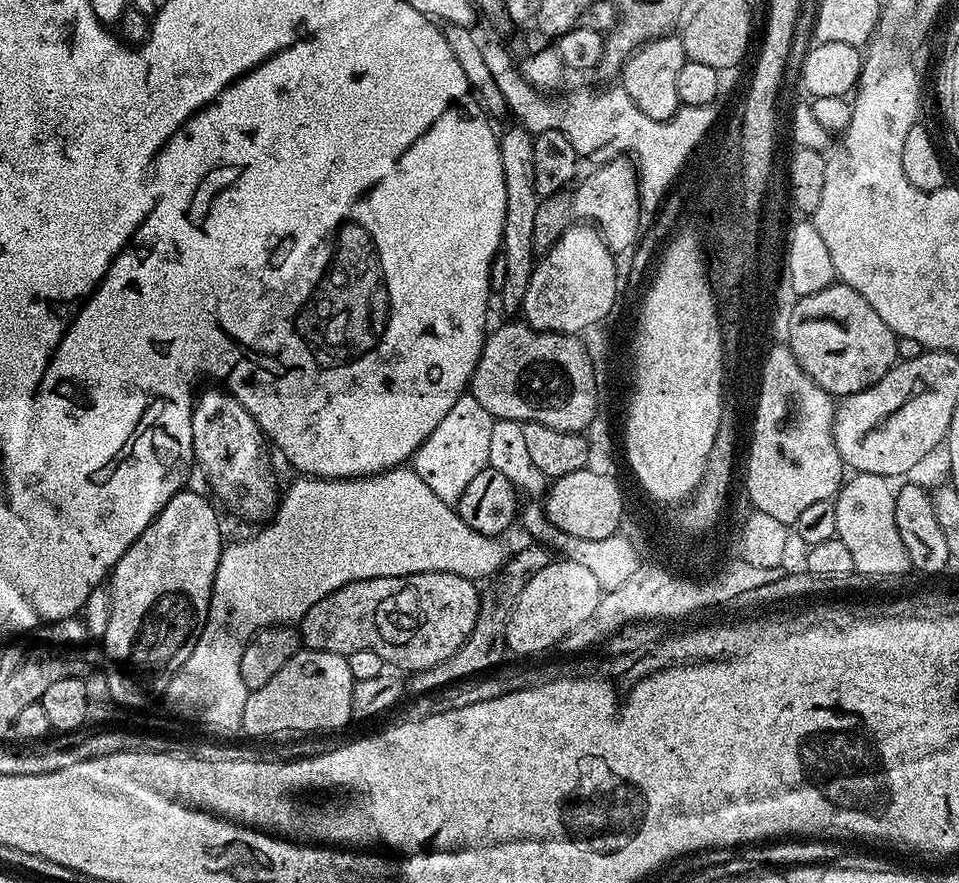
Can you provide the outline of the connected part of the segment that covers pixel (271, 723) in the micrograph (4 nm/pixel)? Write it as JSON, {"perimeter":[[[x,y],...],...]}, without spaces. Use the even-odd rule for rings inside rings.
{"perimeter":[[[301,650],[262,686],[262,690],[249,692],[246,698],[246,710],[242,710],[241,729],[252,736],[276,736],[279,732],[284,734],[303,734],[305,732],[336,732],[353,719],[352,695],[356,681],[350,674],[347,656],[338,654],[326,654],[325,652],[313,652]]]}

